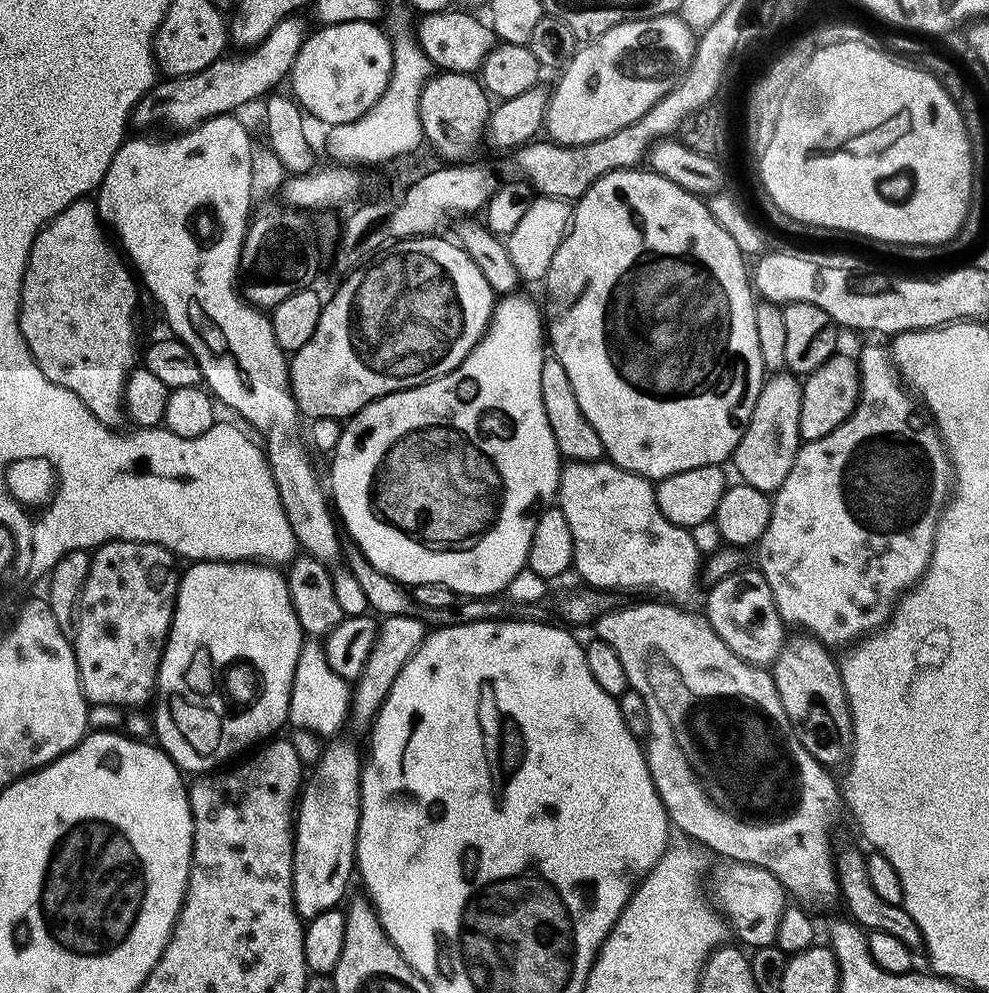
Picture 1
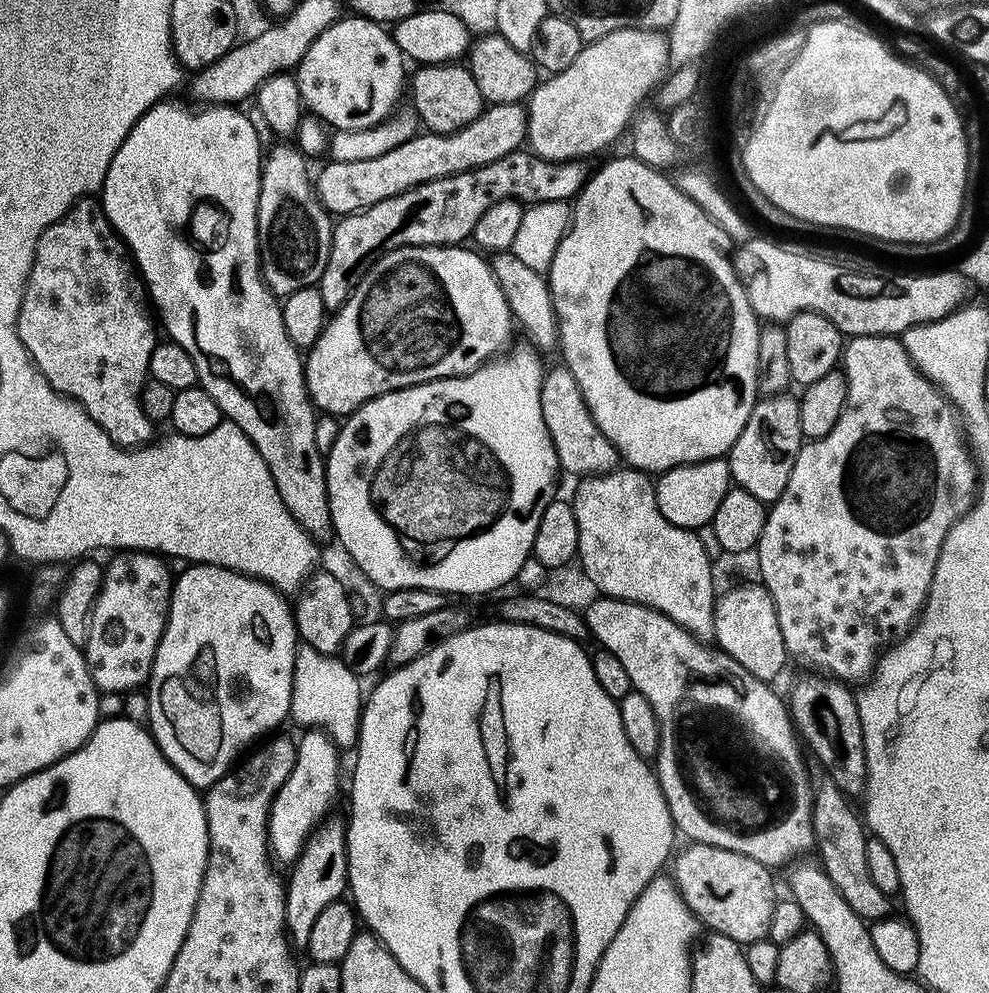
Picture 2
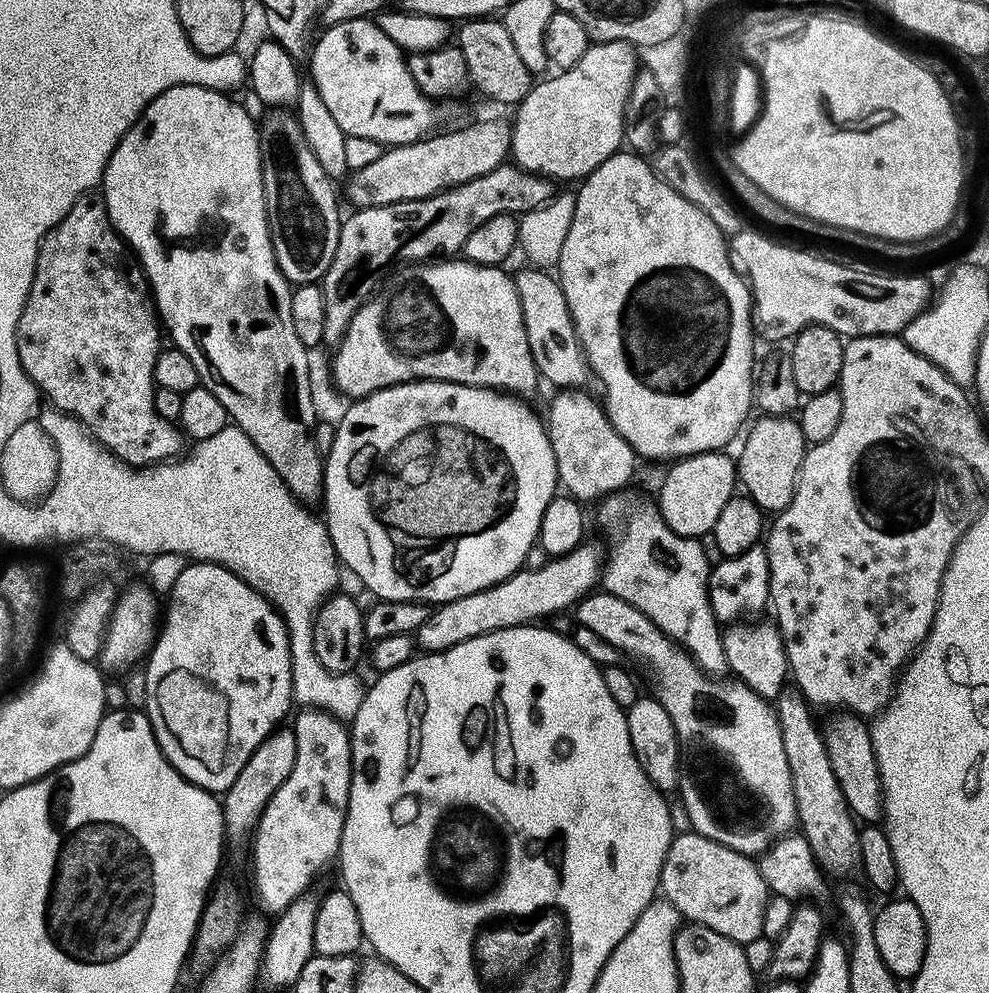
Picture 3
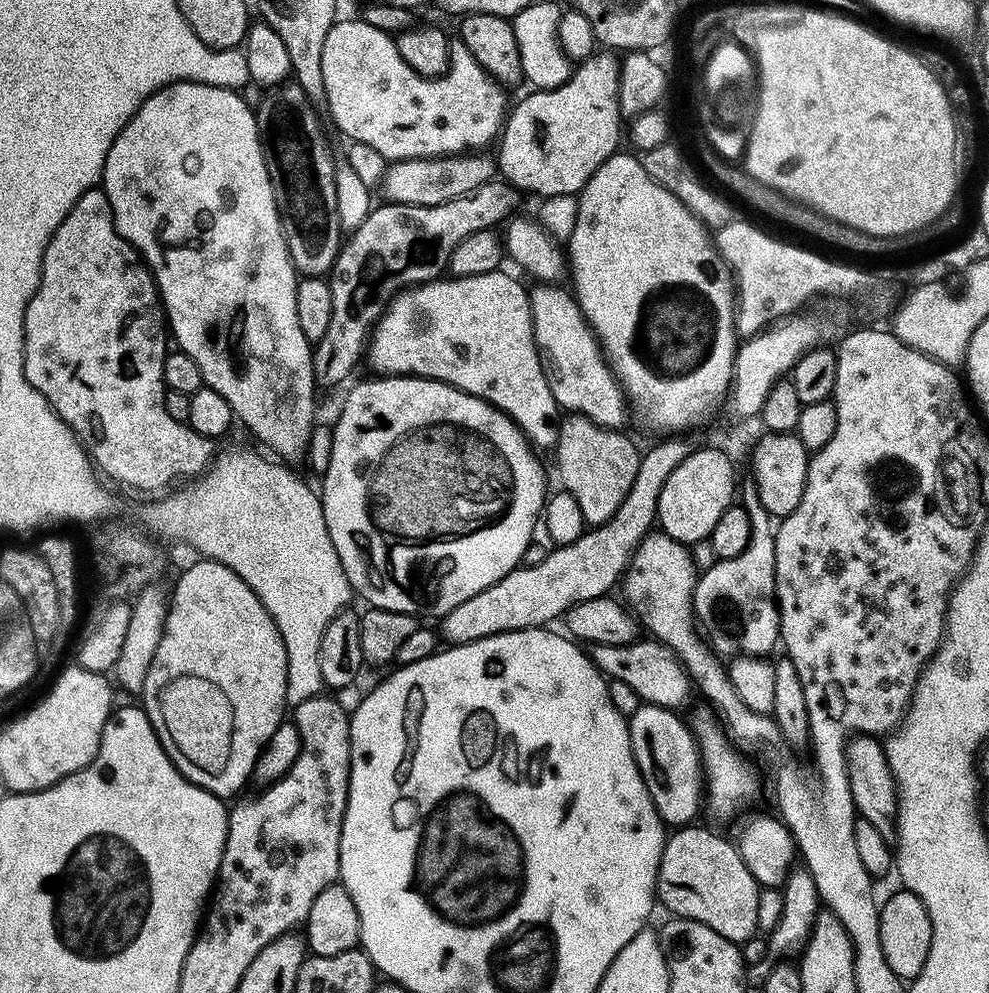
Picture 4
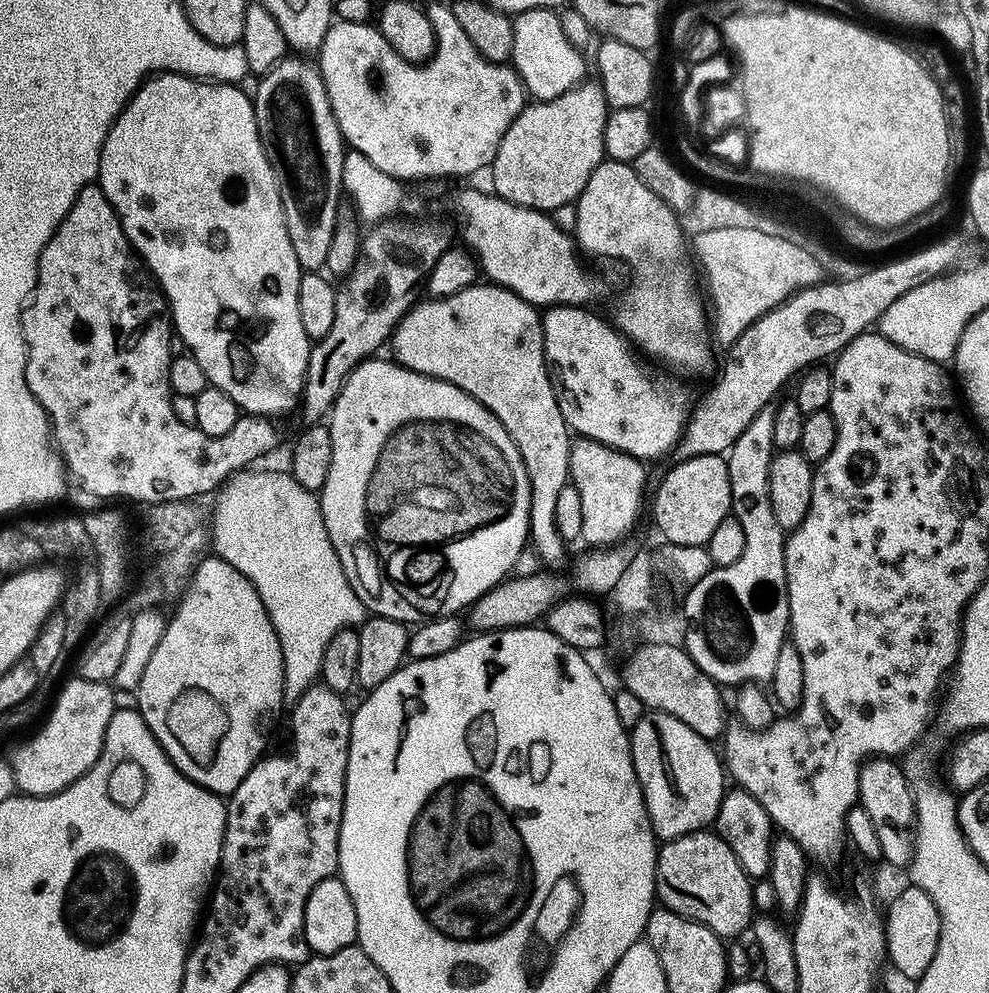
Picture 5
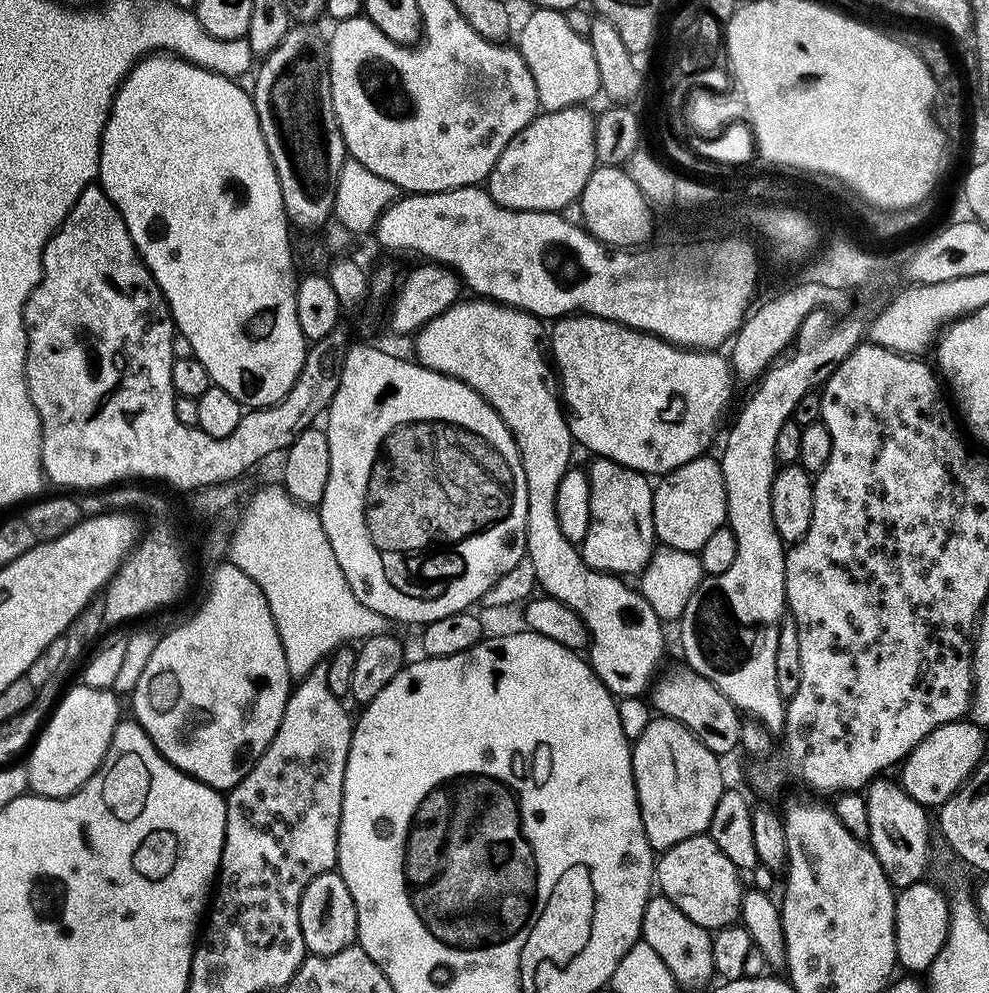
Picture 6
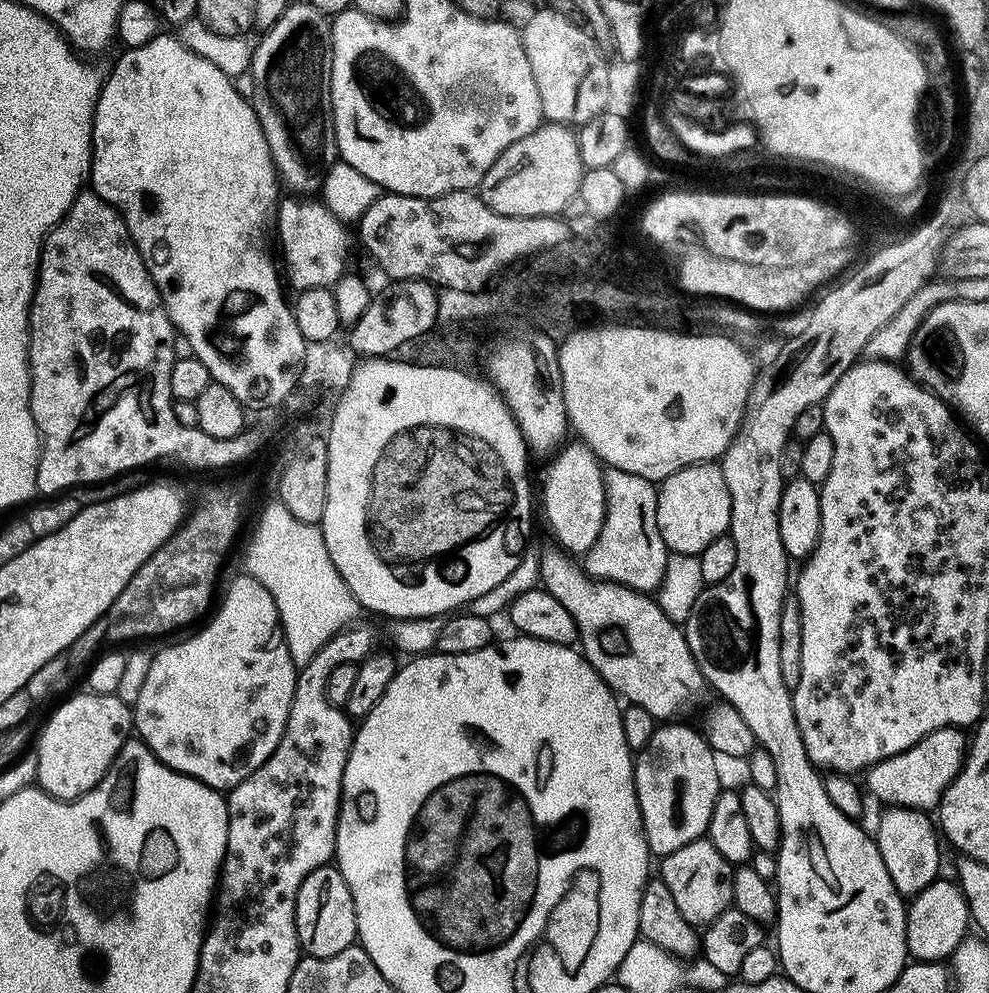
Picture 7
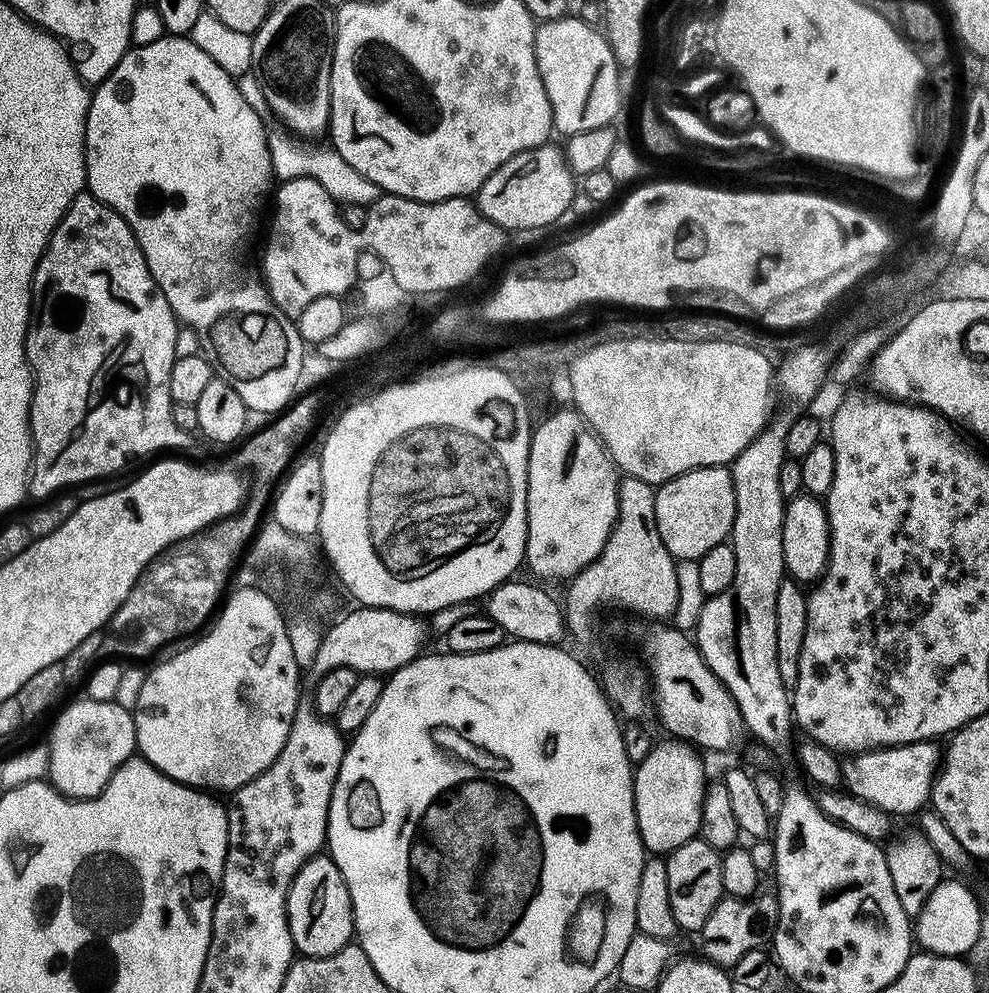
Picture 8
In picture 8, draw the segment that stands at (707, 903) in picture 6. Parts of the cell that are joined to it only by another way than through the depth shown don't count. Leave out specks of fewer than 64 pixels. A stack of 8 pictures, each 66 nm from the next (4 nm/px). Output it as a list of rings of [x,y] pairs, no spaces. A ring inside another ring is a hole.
[[[703,838],[688,840],[666,856],[666,879],[670,886],[670,910],[674,910],[677,929],[684,928],[692,934],[699,933],[700,928],[710,918],[710,910],[718,906],[725,895],[722,886],[722,856]]]

